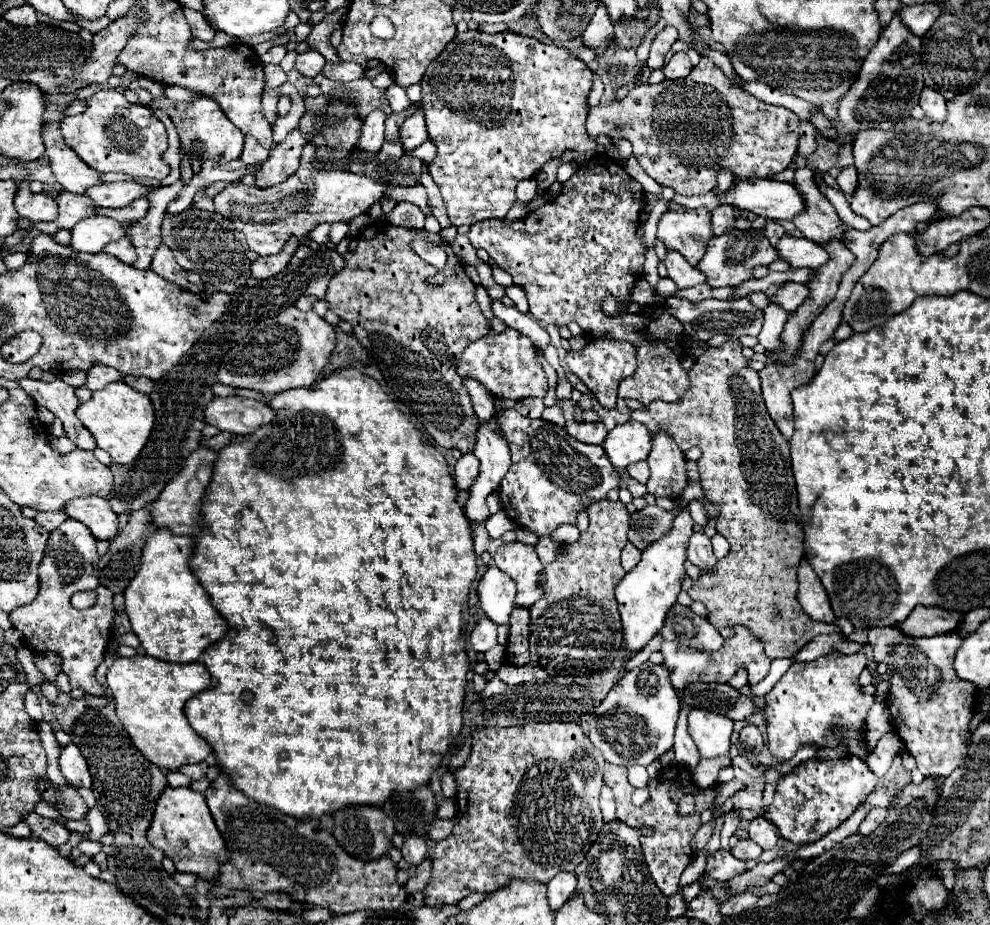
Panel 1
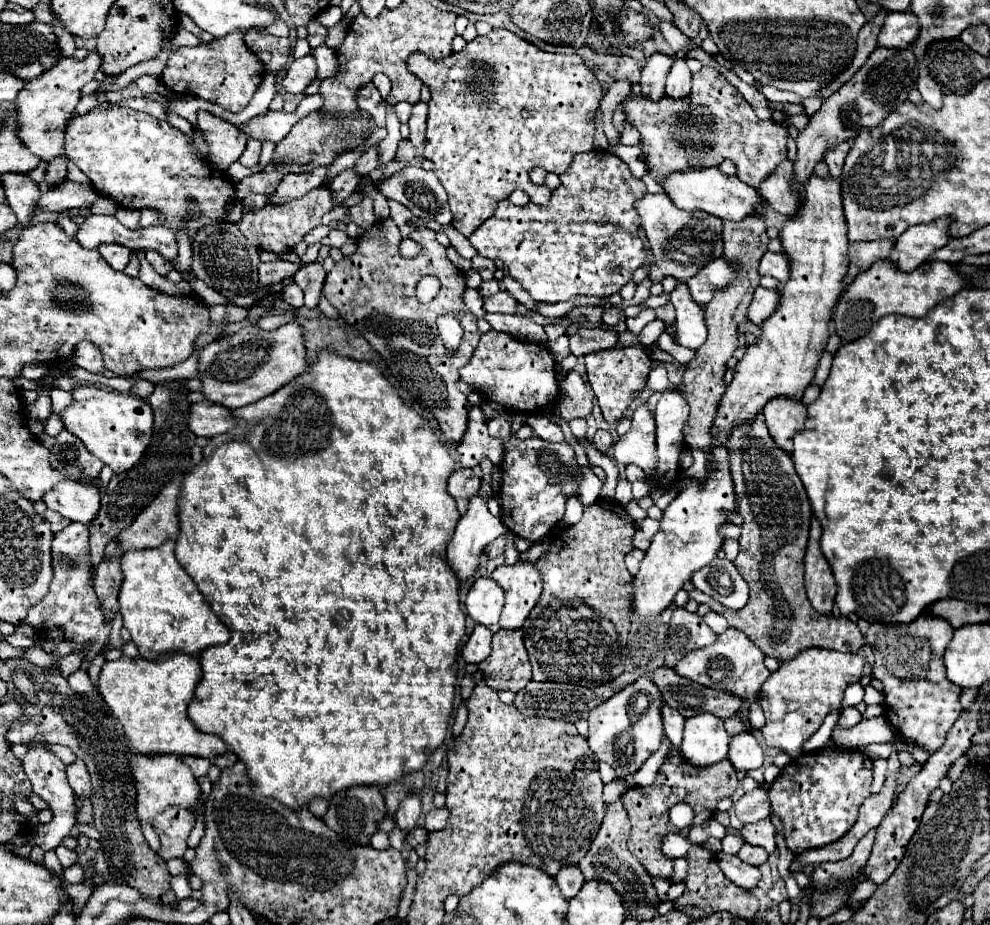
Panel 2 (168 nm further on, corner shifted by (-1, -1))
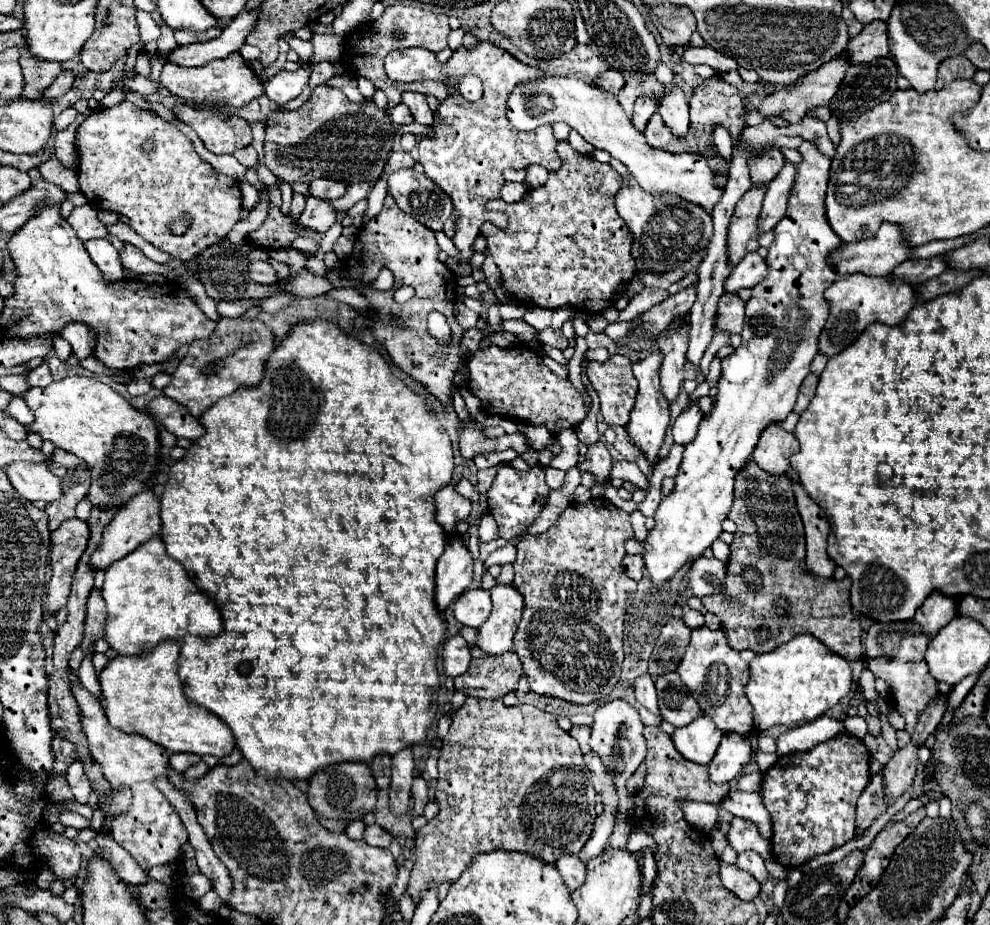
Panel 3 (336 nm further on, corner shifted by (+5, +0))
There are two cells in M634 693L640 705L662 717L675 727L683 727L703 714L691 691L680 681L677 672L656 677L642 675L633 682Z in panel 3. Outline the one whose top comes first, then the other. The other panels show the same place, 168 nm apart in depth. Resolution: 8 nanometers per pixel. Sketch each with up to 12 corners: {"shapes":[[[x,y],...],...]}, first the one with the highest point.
{"shapes":[[[677,672],[655,677],[661,717],[683,727],[703,714]],[[642,675],[633,682],[640,705],[661,717],[654,680]]]}

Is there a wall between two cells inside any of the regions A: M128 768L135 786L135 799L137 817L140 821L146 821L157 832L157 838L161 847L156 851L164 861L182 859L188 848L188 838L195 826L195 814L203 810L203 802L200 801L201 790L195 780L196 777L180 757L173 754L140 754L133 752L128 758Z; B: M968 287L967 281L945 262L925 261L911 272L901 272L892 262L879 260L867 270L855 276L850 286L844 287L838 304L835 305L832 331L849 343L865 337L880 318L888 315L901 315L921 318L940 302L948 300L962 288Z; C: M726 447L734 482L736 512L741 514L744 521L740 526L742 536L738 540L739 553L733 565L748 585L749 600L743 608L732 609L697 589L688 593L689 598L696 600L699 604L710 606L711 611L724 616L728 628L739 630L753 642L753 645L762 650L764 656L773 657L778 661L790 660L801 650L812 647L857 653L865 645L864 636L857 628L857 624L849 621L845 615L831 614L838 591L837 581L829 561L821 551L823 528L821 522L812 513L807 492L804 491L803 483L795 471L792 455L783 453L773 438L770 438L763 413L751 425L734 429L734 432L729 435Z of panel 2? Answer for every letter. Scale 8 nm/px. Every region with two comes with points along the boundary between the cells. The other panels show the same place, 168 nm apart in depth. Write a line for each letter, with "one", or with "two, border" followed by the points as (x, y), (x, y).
A: two, border (194, 814), (183, 806), (170, 805), (152, 820), (152, 824)
B: one
C: two, border (812, 514), (803, 558), (803, 583), (811, 605), (818, 612), (830, 613)

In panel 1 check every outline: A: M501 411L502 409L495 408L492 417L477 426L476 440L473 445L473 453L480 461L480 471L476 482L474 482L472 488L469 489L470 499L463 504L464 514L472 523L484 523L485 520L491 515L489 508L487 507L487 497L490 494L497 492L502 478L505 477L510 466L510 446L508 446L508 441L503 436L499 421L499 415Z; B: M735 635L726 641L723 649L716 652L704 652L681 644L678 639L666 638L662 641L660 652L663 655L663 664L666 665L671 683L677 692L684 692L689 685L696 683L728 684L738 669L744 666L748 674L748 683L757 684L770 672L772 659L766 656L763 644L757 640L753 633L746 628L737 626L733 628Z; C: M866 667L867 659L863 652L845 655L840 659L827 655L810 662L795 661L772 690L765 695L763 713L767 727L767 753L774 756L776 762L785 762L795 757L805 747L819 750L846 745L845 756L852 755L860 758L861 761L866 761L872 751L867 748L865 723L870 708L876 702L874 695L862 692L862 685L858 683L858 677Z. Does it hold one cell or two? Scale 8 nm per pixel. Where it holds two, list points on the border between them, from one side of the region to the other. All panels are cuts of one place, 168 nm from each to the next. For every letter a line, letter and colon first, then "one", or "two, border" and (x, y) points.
A: one
B: one
C: one

